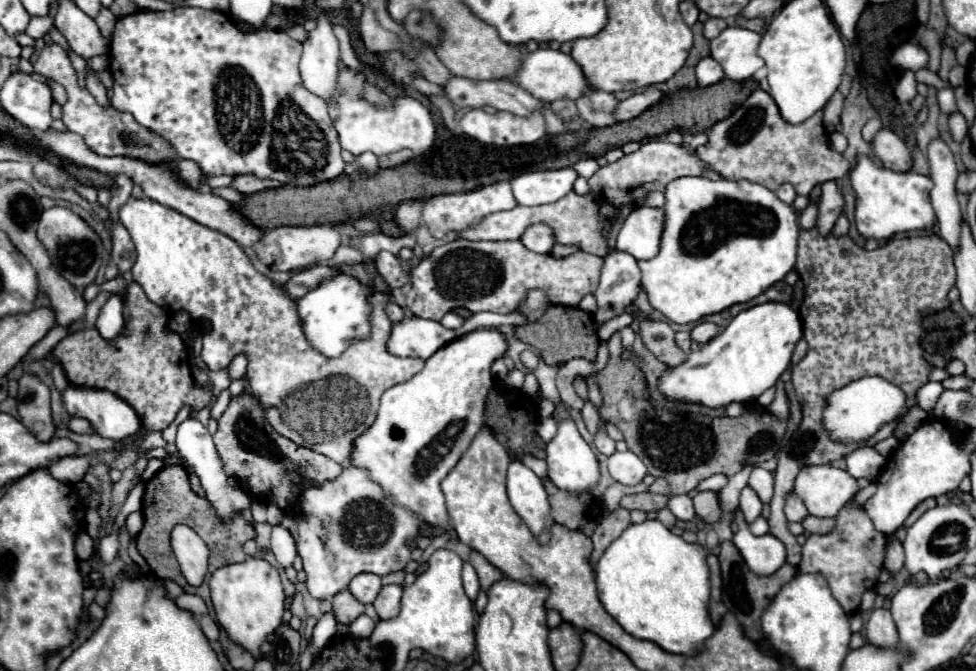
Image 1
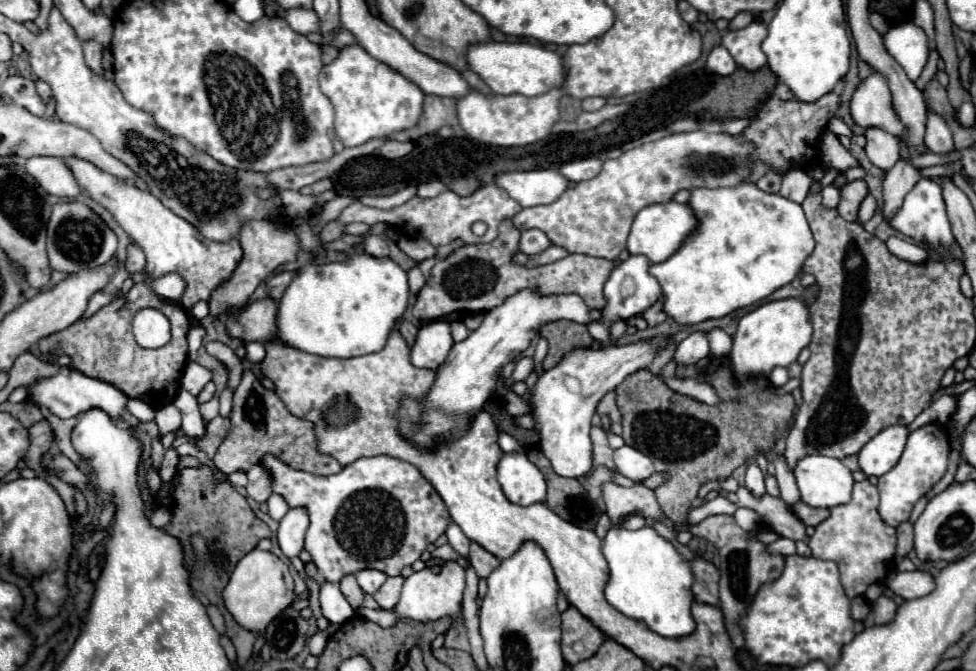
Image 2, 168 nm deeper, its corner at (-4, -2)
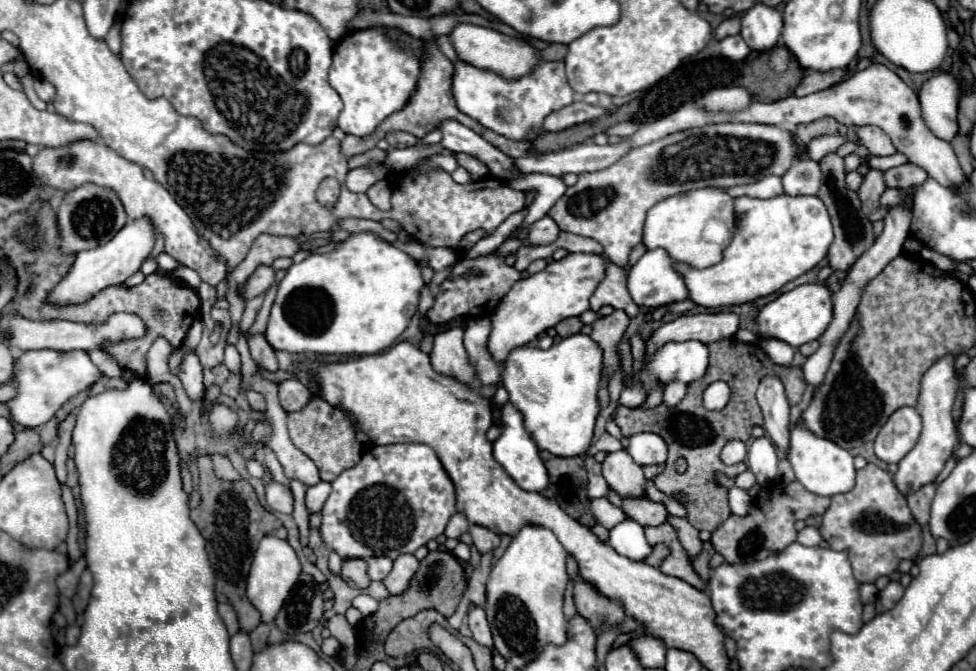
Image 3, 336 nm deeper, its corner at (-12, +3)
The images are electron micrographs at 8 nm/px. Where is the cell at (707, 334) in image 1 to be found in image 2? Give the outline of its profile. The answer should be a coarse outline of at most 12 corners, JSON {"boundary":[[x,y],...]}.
{"boundary":[[705,332],[689,334],[675,352],[677,364],[709,356]]}

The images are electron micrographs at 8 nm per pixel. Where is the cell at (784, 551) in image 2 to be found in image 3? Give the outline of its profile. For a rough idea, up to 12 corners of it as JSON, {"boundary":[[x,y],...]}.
{"boundary":[[817,527],[799,531],[801,545],[819,545],[821,533]]}

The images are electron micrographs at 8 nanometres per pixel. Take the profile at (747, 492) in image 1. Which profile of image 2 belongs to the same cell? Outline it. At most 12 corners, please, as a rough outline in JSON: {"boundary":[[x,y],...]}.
{"boundary":[[755,462],[747,468],[745,488],[755,498],[765,494],[765,478]]}

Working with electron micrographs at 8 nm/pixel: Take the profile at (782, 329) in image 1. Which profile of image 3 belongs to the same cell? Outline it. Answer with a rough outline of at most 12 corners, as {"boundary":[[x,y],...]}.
{"boundary":[[823,283],[767,303],[759,337],[793,347],[819,339],[833,317]]}

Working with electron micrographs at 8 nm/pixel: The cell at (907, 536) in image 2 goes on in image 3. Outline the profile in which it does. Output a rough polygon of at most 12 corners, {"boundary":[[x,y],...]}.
{"boundary":[[935,483],[907,495],[919,525],[927,525]]}

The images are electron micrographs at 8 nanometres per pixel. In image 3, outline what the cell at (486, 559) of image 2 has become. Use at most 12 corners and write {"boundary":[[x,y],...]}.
{"boundary":[[471,525],[469,533],[479,553],[499,547],[499,535]]}

